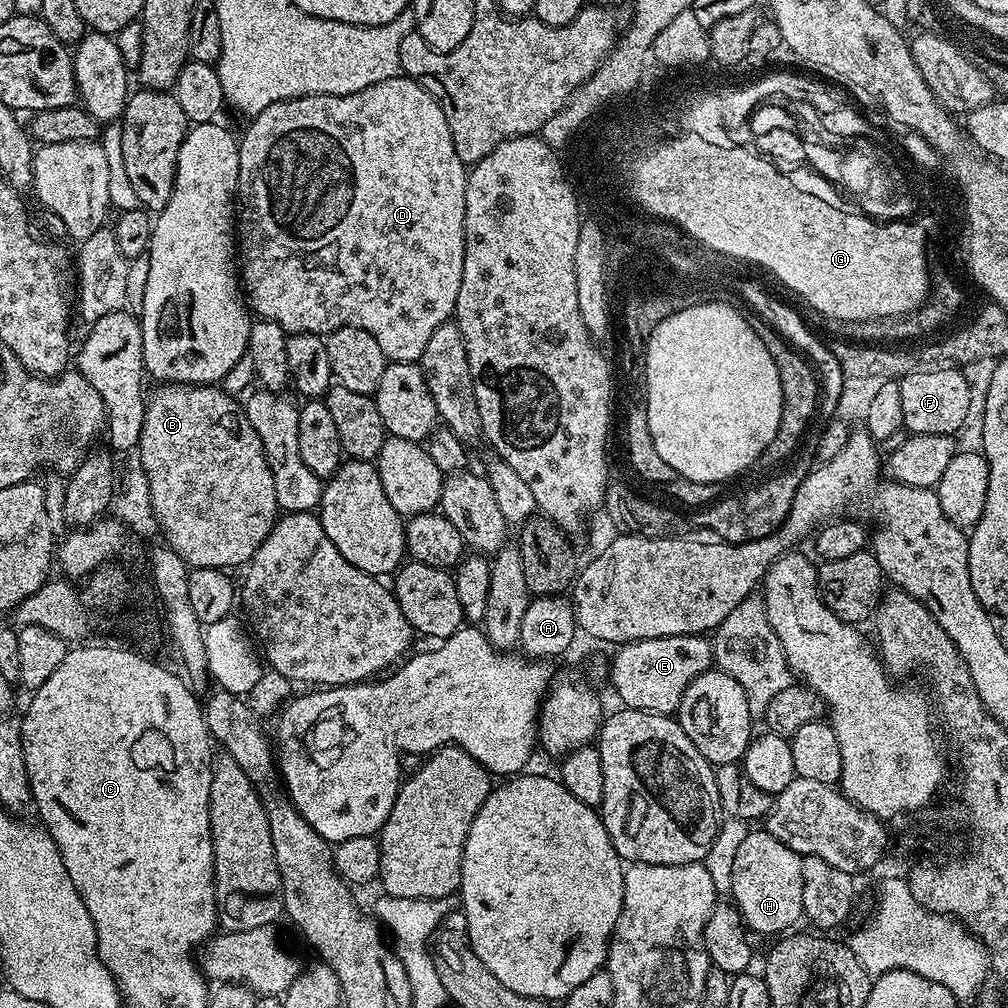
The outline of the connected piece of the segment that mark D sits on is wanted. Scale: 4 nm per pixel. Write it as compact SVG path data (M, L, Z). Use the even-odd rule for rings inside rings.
M401 74L394 78L386 78L382 82L374 82L372 86L366 86L366 90L358 90L354 94L345 96L299 96L293 100L274 102L270 106L266 106L266 110L262 110L257 116L251 117L249 124L252 125L245 130L244 137L241 135L238 140L240 145L238 271L242 277L242 291L251 311L261 320L278 323L288 334L309 332L315 336L327 337L328 333L339 328L361 328L374 334L374 342L378 342L378 346L382 346L382 354L388 357L389 361L398 364L419 361L422 350L426 350L426 342L430 342L430 337L434 335L434 330L438 330L438 326L442 326L442 322L453 319L458 302L458 290L462 286L462 266L464 265L464 223L466 222L466 186L468 185L469 169L464 160L458 158L458 150L454 150L454 138L450 134L450 126L446 122L446 114L440 101L433 98L417 80L412 80L409 76Z

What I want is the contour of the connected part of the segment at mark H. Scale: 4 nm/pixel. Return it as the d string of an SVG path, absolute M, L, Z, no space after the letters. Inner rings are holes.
M766 830L746 833L732 856L730 900L740 911L749 933L761 932L764 936L775 937L795 929L795 924L801 923L804 914L801 856L790 850L790 846L778 842L778 838Z

